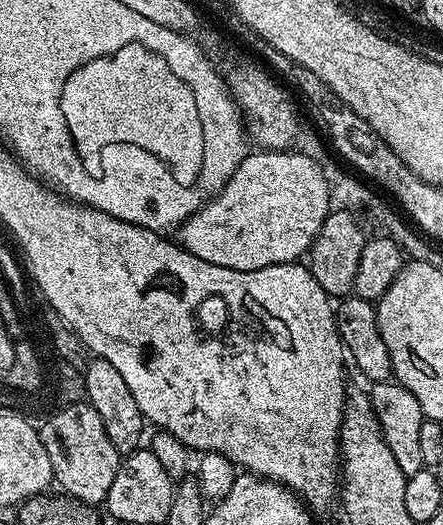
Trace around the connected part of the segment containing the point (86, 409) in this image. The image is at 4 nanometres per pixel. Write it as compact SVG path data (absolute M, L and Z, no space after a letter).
M88 403L66 405L56 411L58 413L45 426L42 424L39 429L43 447L51 459L54 482L58 486L61 484L65 488L62 490L76 501L82 501L84 505L100 506L104 502L107 491L111 491L111 483L115 483L117 468L123 460L122 454L117 453L114 444L107 437L106 428L103 427L98 412Z

